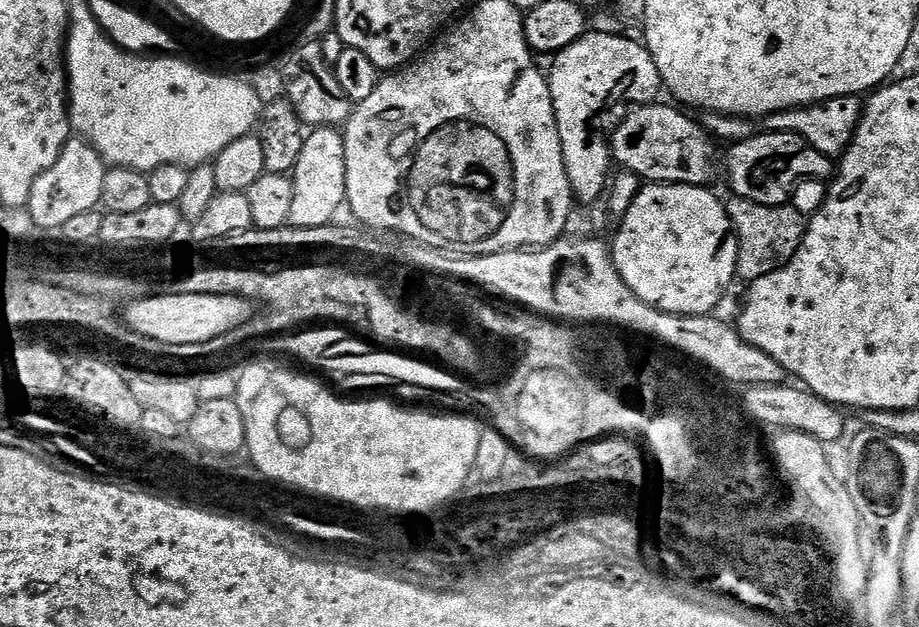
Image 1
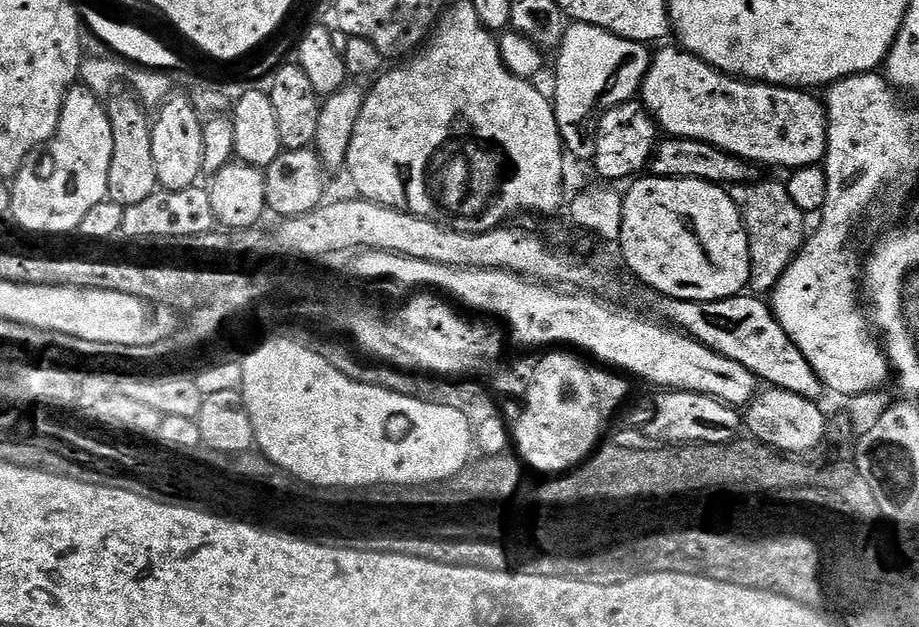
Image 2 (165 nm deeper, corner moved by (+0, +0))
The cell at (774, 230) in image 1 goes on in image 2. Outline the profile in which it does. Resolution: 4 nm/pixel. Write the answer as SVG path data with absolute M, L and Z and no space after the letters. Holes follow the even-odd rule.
M757 178L746 184L733 184L727 194L740 211L744 229L748 235L750 250L751 291L756 294L768 294L776 287L782 274L792 265L792 259L800 252L806 239L804 220L806 214L794 206L788 193L787 183Z

